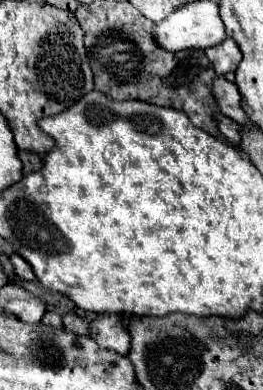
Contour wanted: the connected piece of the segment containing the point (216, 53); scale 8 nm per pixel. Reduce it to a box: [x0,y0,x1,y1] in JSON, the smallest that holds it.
[205,37,241,75]

